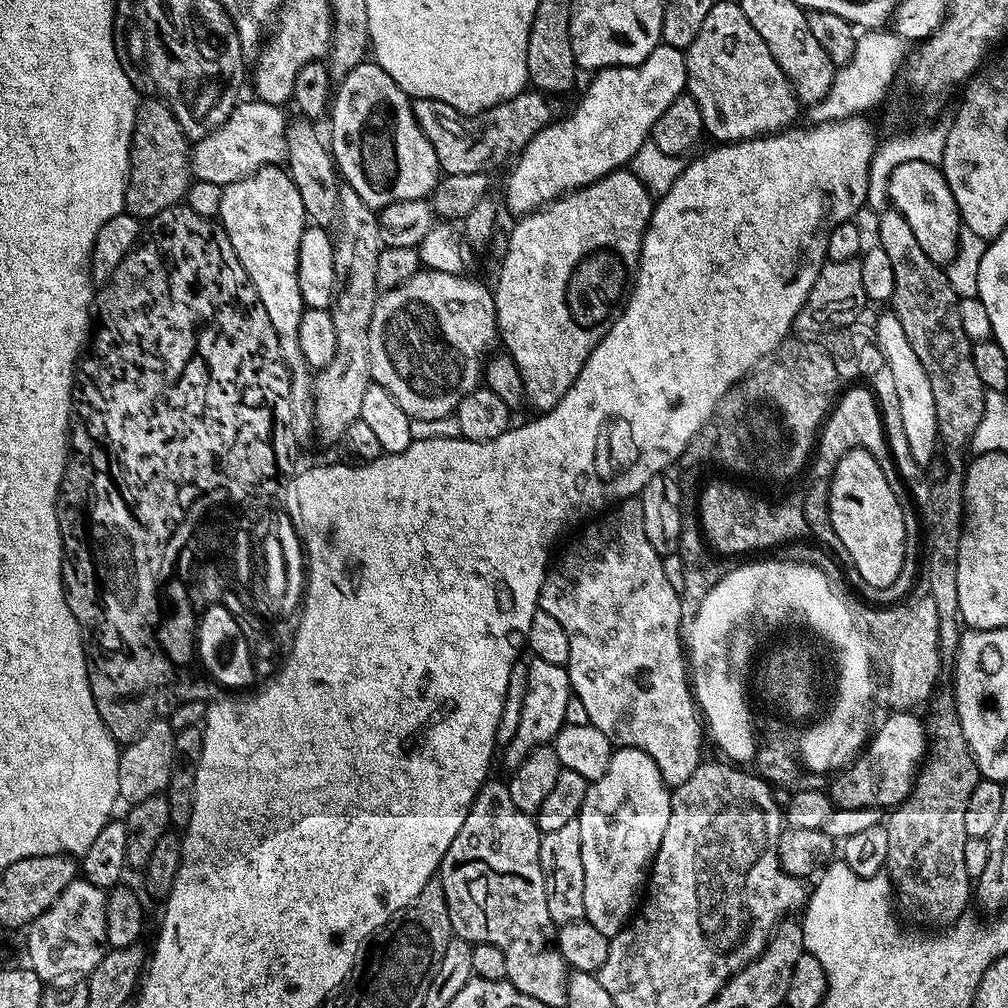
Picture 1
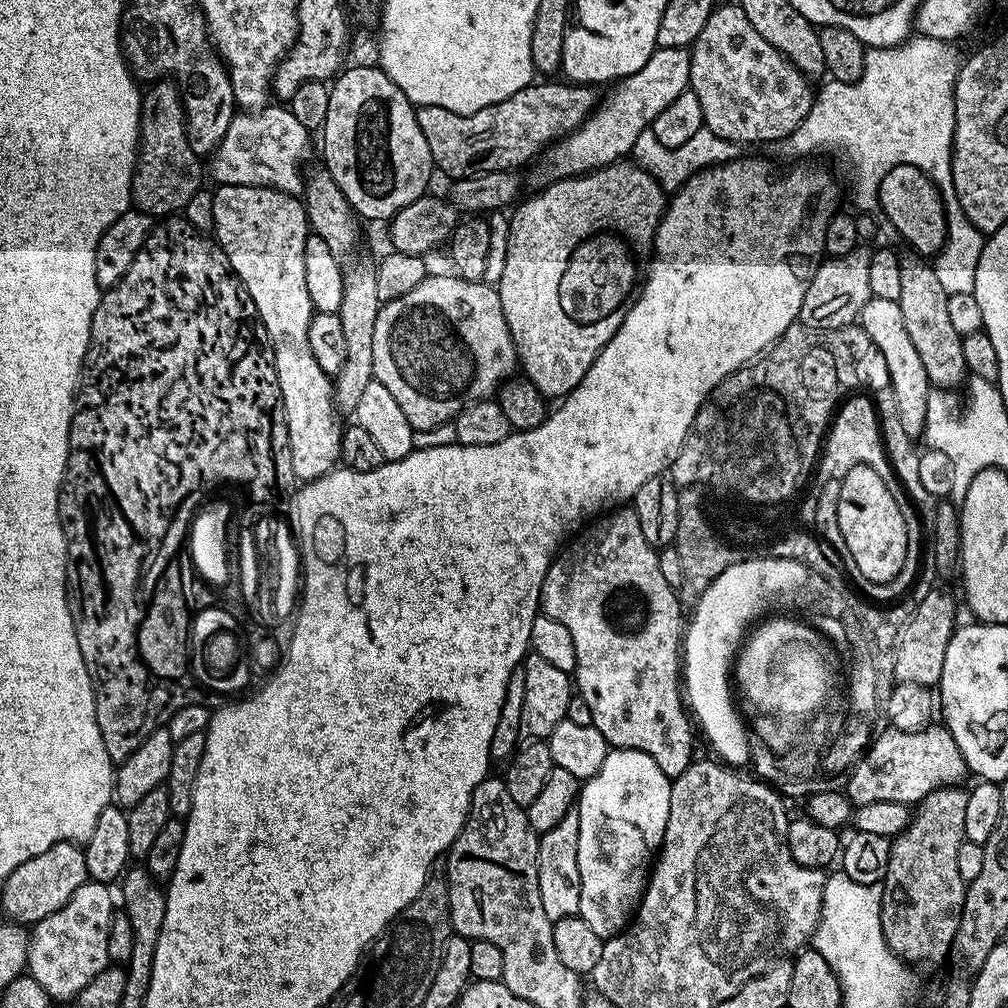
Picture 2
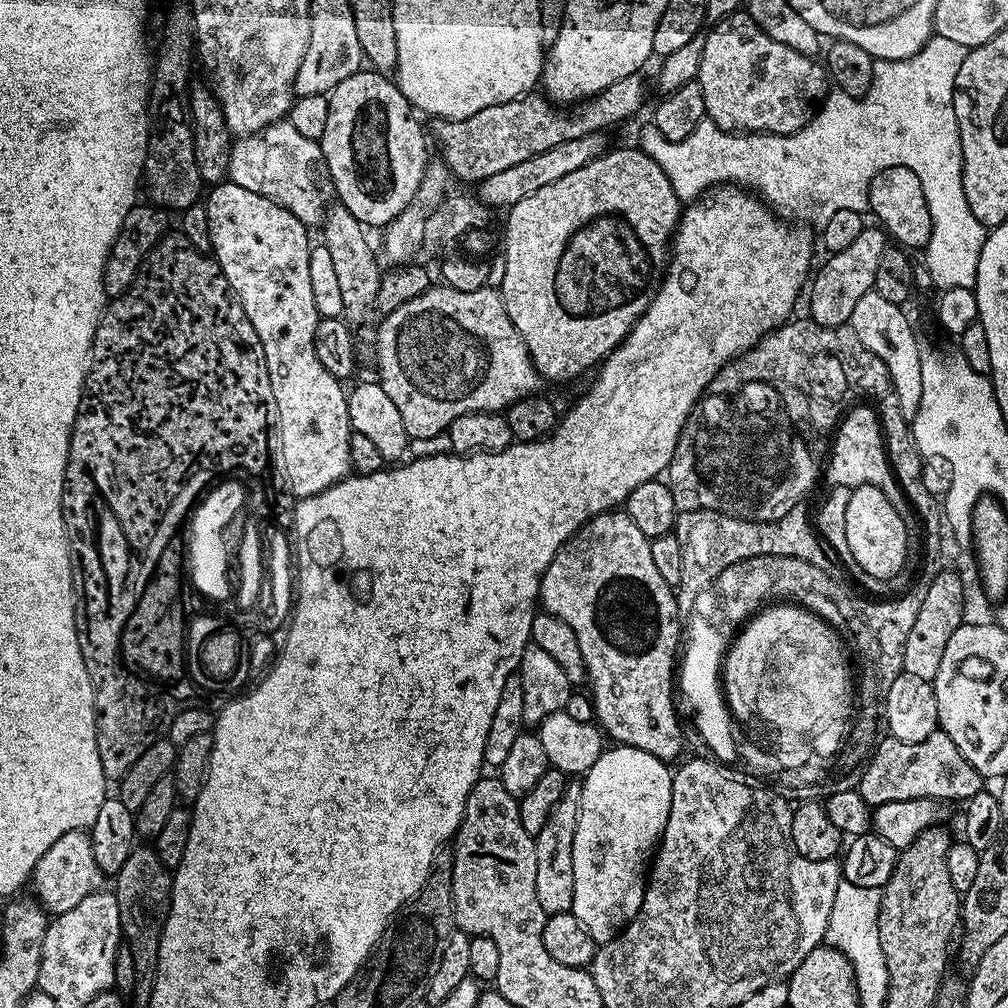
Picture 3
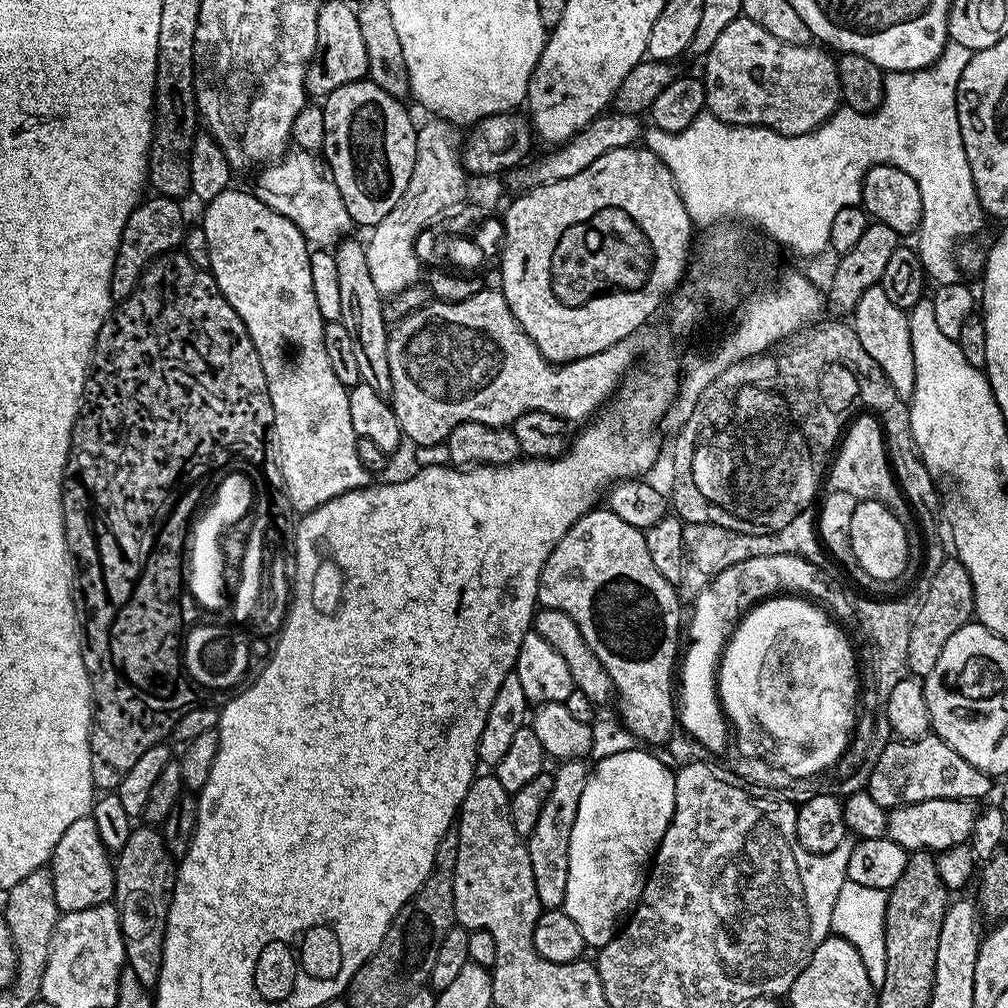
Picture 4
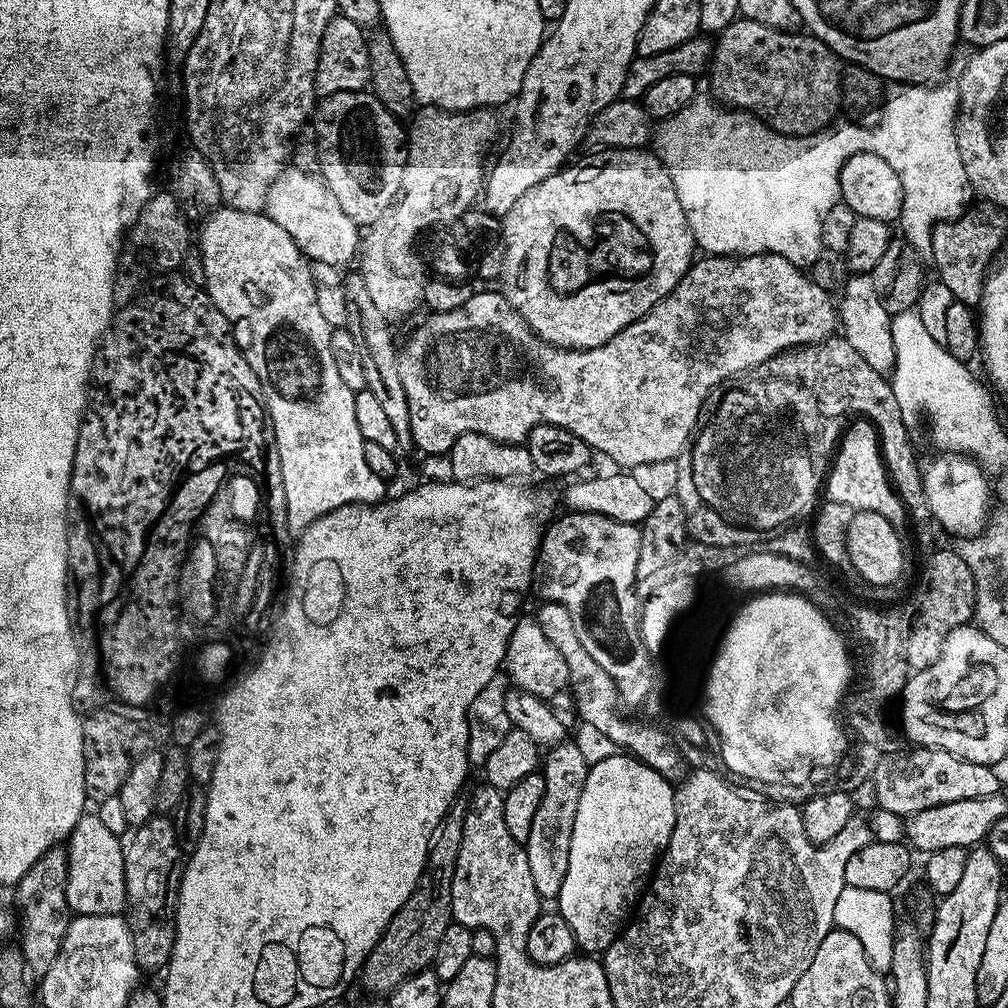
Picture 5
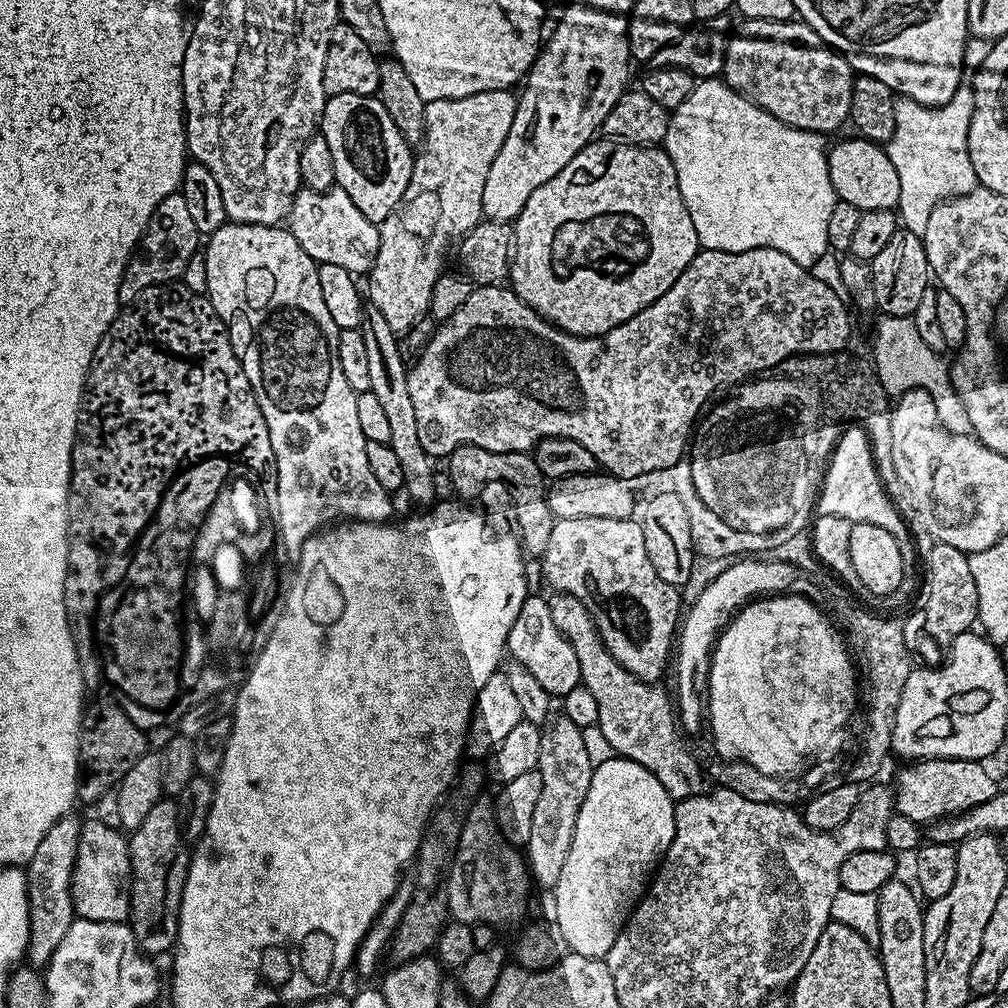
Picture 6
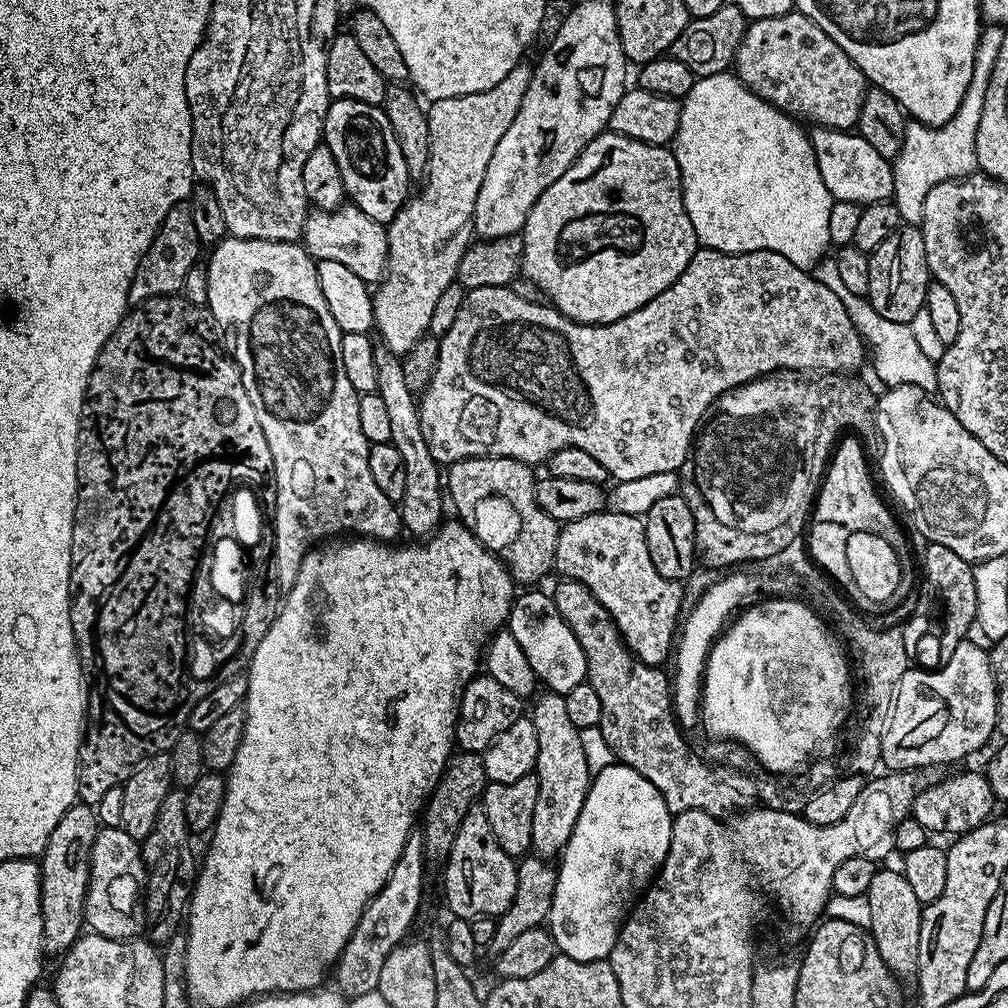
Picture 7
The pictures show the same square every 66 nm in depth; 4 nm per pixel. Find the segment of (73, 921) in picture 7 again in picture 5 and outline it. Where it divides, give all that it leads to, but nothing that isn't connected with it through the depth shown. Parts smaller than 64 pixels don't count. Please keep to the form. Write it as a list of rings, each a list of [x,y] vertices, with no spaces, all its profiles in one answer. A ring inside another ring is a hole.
[[[52,847],[26,870],[26,874],[15,885],[16,908],[18,913],[18,946],[26,958],[26,966],[33,977],[42,978],[54,966],[54,958],[58,958],[58,950],[62,950],[62,942],[66,938],[70,913],[66,902],[66,870],[68,869],[68,853],[63,847]]]

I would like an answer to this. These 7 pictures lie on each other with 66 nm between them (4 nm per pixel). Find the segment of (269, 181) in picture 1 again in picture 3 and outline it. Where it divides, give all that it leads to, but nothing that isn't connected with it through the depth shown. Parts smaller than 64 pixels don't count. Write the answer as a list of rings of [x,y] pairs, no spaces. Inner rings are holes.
[[[221,182],[209,192],[212,193],[208,200],[206,196],[206,207],[210,218],[210,252],[262,340],[270,383],[278,404],[279,459],[293,495],[296,498],[313,496],[349,475],[353,431],[348,420],[348,397],[345,389],[340,389],[343,388],[341,381],[336,380],[334,374],[329,374],[326,366],[318,362],[318,354],[314,354],[314,330],[321,317],[316,313],[314,293],[310,287],[309,229],[289,209],[242,186]]]

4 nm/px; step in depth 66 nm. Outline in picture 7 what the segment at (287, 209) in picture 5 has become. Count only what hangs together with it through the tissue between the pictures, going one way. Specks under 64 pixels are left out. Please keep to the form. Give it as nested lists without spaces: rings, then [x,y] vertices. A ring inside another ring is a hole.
[[[353,204],[341,205],[338,209],[317,209],[311,211],[304,223],[302,243],[316,261],[341,262],[358,278],[369,284],[383,279],[388,262],[388,231],[385,225],[374,222]]]

